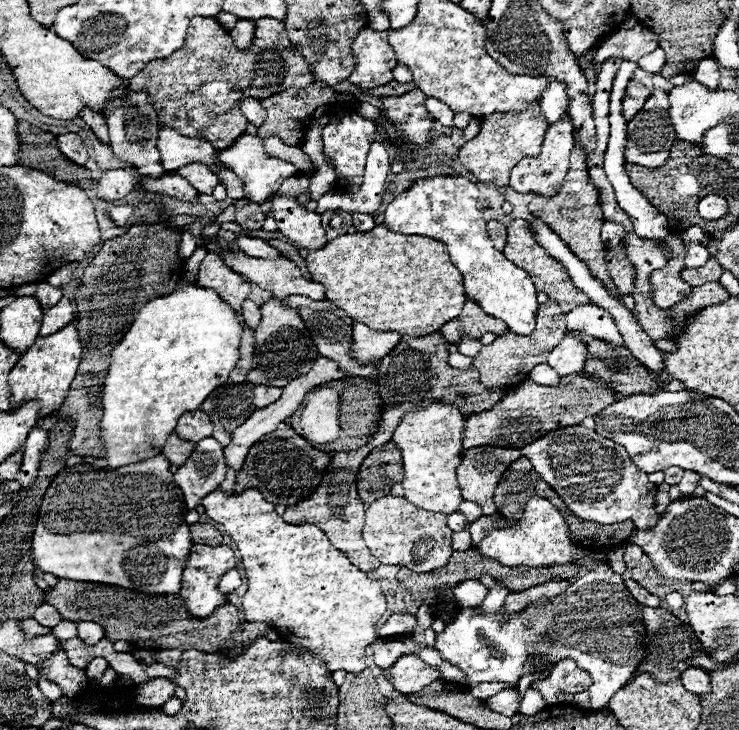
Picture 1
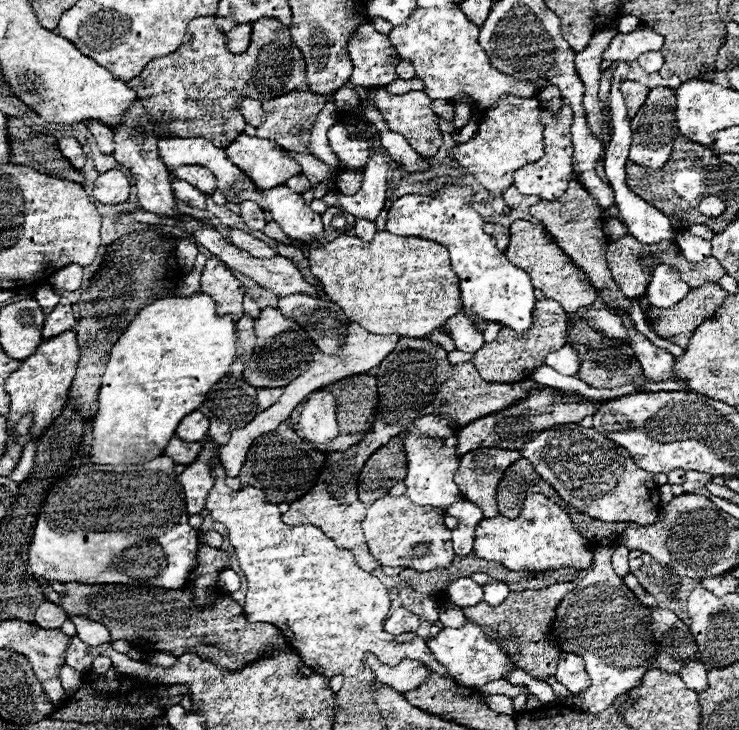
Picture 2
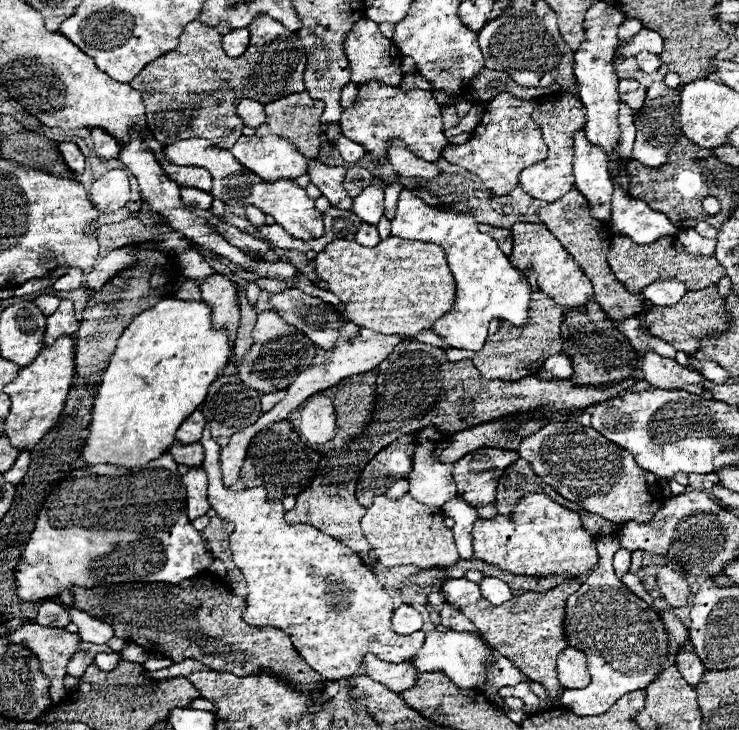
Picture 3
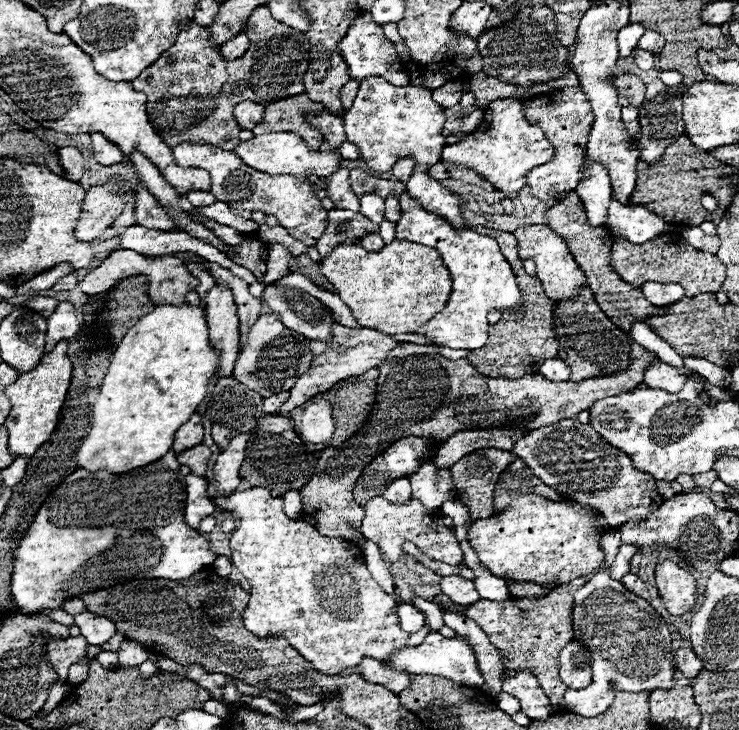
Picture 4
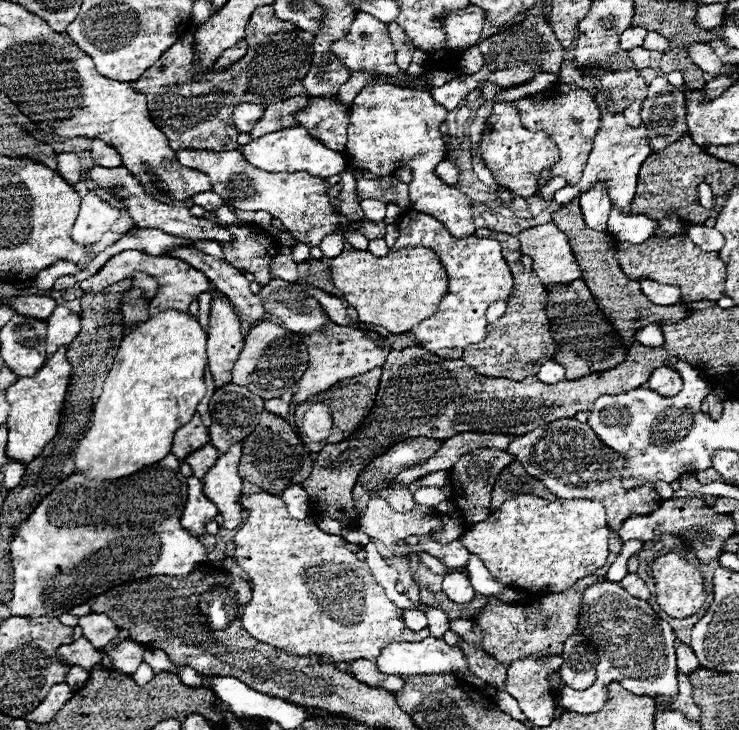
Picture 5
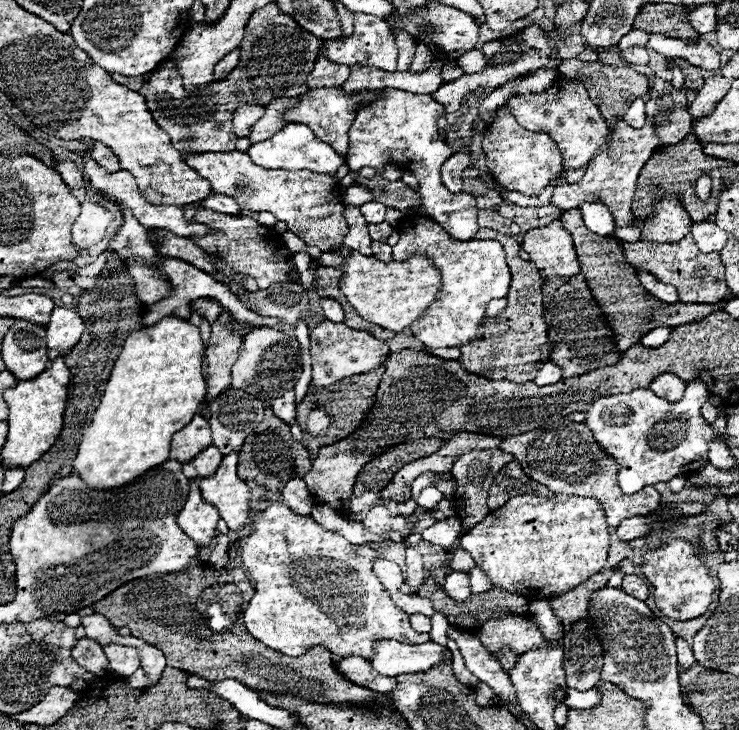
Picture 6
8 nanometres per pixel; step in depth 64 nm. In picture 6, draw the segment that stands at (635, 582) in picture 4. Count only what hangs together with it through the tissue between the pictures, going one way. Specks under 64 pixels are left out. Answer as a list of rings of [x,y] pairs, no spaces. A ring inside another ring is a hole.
[[[626,574],[624,576],[622,590],[626,590],[626,594],[630,594],[634,598],[642,598],[642,600],[648,598],[648,586],[646,586],[646,582],[640,576],[636,576],[636,574]]]

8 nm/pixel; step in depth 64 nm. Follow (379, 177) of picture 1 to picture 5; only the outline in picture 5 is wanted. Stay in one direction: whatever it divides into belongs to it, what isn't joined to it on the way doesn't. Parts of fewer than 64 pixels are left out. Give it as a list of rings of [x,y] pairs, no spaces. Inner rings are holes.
[[[362,200],[362,210],[370,222],[382,222],[386,214],[386,204],[380,200]]]

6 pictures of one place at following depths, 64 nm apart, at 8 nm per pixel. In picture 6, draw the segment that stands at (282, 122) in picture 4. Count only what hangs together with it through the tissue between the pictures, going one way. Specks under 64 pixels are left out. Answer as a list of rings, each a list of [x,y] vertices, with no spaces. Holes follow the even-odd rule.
[[[278,98],[274,102],[270,102],[266,106],[266,114],[256,122],[256,126],[252,128],[252,134],[250,134],[250,142],[252,144],[258,144],[262,140],[268,140],[272,138],[278,130],[282,130],[282,126],[286,124],[282,114],[284,110],[288,110],[290,106],[294,106],[294,98]]]

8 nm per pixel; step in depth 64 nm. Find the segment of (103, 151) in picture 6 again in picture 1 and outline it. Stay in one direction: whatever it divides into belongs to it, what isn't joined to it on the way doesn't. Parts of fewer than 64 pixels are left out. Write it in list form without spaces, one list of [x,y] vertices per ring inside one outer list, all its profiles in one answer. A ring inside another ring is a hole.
[[[84,110],[80,116],[88,124],[88,128],[96,134],[96,138],[108,146],[108,142],[110,142],[108,140],[108,126],[106,126],[106,120],[102,118],[102,114],[96,114],[92,110]]]

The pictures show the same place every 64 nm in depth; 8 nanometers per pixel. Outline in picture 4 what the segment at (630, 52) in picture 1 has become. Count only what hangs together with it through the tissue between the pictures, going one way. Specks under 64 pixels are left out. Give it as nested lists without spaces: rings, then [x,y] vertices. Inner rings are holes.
[[[646,30],[644,36],[640,38],[640,42],[638,42],[636,48],[640,48],[640,50],[648,50],[648,52],[656,54],[656,52],[662,52],[664,44],[666,44],[666,40],[664,40],[662,34],[658,34],[658,32],[654,32],[654,30]]]

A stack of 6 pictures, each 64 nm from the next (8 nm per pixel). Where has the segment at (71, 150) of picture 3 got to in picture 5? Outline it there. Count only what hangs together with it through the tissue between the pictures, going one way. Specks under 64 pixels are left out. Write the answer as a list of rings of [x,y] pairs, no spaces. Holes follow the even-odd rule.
[[[58,154],[58,172],[72,186],[82,182],[82,172],[78,170],[78,164],[80,160],[76,154]]]

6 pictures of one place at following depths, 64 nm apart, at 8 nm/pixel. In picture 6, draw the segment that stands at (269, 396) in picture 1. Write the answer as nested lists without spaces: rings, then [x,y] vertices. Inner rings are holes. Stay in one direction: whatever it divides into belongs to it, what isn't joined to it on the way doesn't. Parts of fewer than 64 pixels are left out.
[[[288,390],[282,398],[272,400],[270,408],[274,410],[274,414],[284,420],[286,424],[294,424],[296,422],[296,394],[294,390]]]

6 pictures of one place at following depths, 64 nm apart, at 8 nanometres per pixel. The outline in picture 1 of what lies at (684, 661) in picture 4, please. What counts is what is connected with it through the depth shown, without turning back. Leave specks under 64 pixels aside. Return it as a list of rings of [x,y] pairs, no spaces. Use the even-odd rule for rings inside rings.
[[[692,666],[688,670],[682,672],[680,676],[682,684],[686,686],[686,690],[694,692],[694,694],[706,694],[710,692],[710,680],[708,680],[708,672],[698,668],[698,666]]]

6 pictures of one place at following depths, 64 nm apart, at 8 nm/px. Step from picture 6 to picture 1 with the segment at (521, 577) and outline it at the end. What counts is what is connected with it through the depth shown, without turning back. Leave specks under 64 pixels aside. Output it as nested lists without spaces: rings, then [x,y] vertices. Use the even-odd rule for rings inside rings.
[[[532,496],[526,502],[524,514],[512,526],[494,528],[488,536],[474,546],[482,556],[494,558],[504,566],[556,566],[556,564],[578,564],[586,552],[580,552],[574,538],[568,532],[568,524],[562,512],[542,496]]]

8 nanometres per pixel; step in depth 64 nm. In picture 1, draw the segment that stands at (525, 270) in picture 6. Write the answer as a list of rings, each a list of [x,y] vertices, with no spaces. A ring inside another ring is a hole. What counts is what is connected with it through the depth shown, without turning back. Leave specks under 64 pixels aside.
[[[490,220],[490,222],[486,224],[486,228],[488,228],[490,238],[494,240],[494,246],[496,246],[498,250],[502,250],[504,244],[506,244],[506,226],[500,224],[498,220]],[[552,300],[552,306],[550,306],[550,302],[542,304],[536,312],[536,328],[532,334],[518,336],[518,334],[508,330],[508,332],[500,334],[492,344],[482,346],[478,356],[472,358],[474,368],[478,368],[478,372],[480,372],[480,382],[486,384],[488,388],[494,388],[494,386],[510,388],[514,384],[524,382],[534,366],[546,362],[546,354],[554,346],[558,346],[558,342],[562,342],[562,336],[566,332],[568,332],[566,330],[566,318],[564,318],[564,312],[560,310],[558,302]]]

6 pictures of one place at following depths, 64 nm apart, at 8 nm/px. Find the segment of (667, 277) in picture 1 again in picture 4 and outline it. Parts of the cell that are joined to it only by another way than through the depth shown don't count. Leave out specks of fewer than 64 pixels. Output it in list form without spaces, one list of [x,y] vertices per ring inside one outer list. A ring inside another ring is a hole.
[[[644,282],[642,286],[642,292],[646,296],[648,302],[652,302],[654,306],[670,306],[674,302],[678,302],[684,292],[682,292],[682,286],[678,284],[658,284],[658,282]]]

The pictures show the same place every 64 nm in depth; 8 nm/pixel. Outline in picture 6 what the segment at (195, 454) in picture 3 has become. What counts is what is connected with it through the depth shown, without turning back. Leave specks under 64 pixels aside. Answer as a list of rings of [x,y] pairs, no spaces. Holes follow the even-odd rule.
[[[208,446],[204,452],[198,454],[198,458],[194,458],[194,468],[198,470],[198,476],[214,476],[218,466],[222,462],[222,454],[216,446]]]

